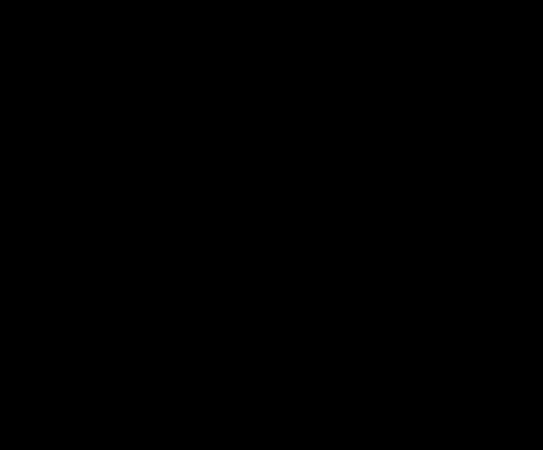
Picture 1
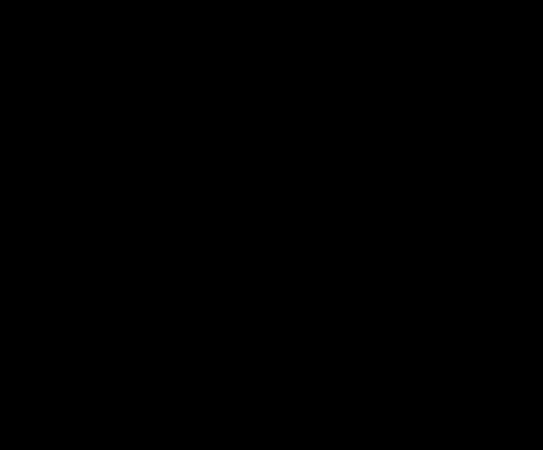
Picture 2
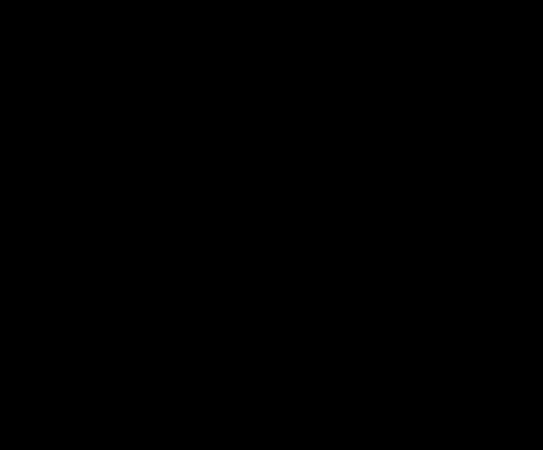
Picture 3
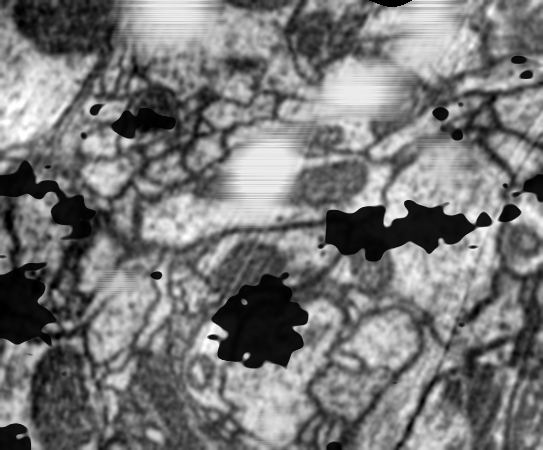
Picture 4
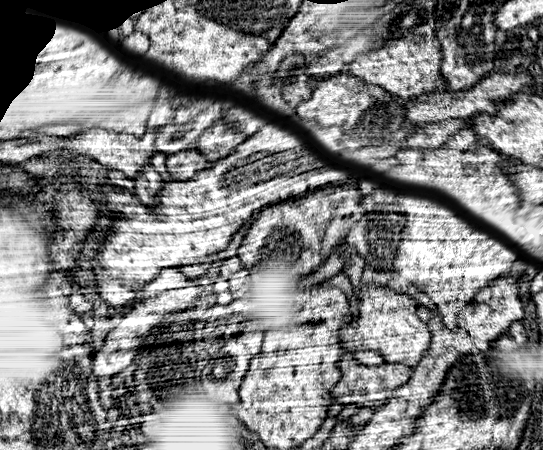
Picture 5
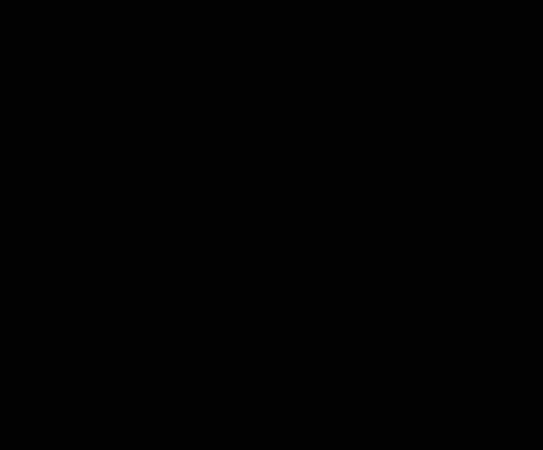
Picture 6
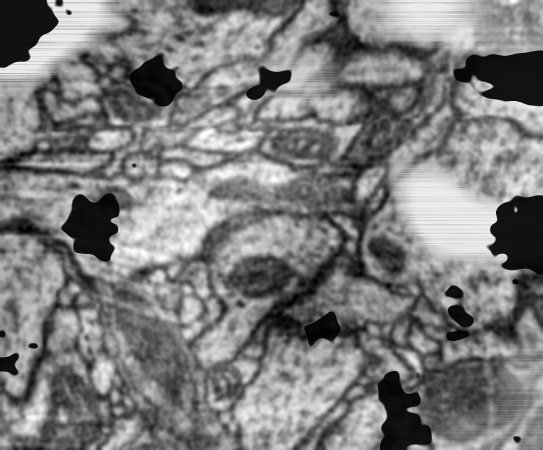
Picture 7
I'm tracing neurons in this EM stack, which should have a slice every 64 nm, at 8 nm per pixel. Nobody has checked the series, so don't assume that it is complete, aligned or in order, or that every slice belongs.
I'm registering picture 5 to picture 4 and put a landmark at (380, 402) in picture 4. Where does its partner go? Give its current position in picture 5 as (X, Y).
(398, 398)

